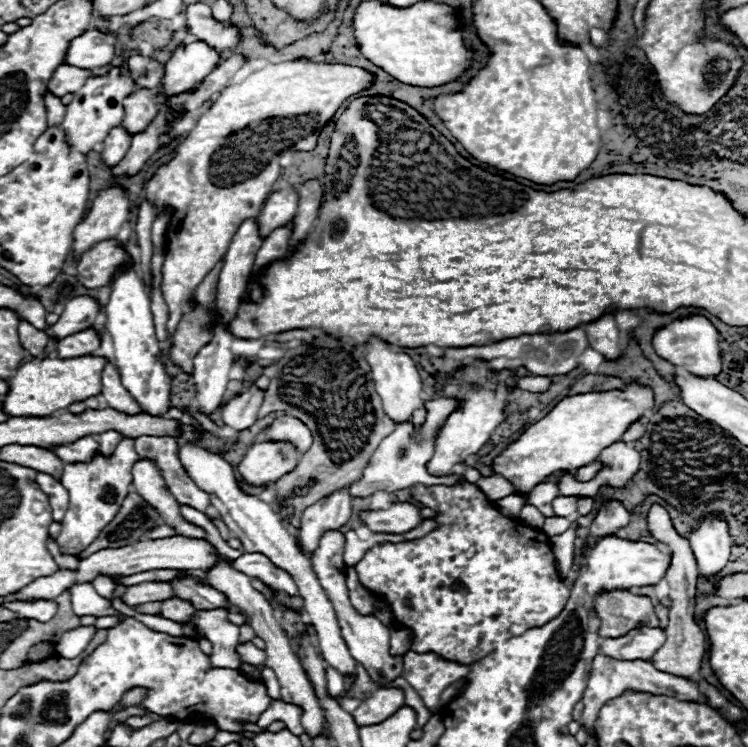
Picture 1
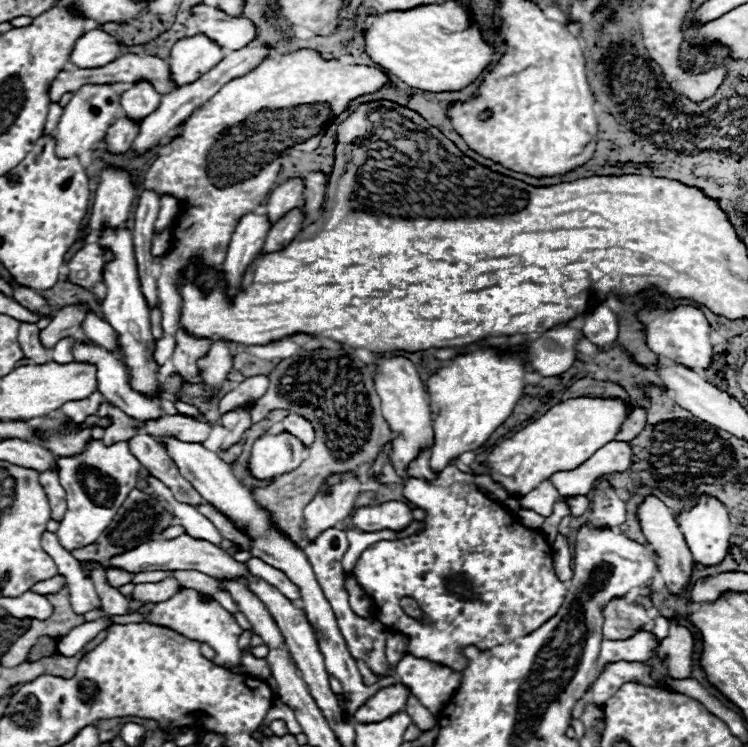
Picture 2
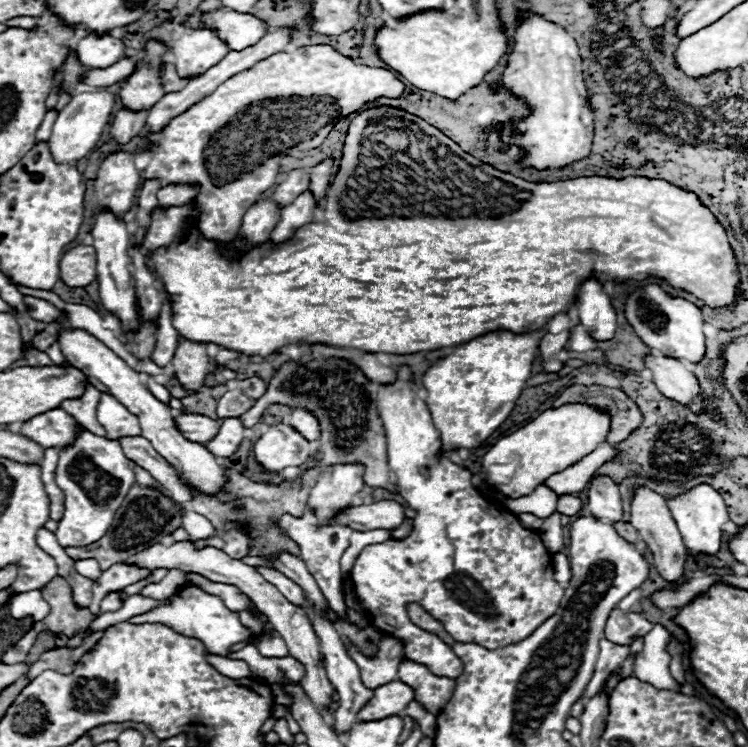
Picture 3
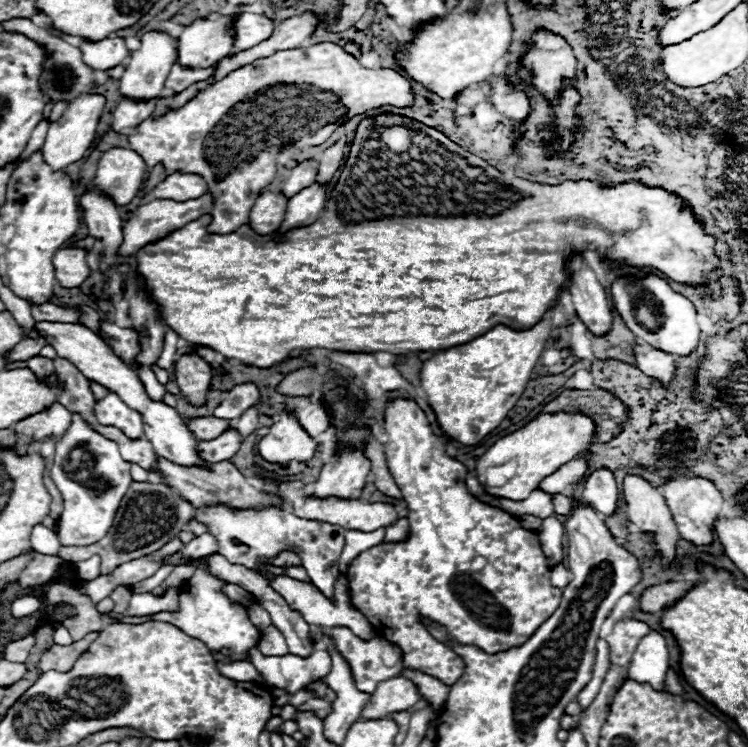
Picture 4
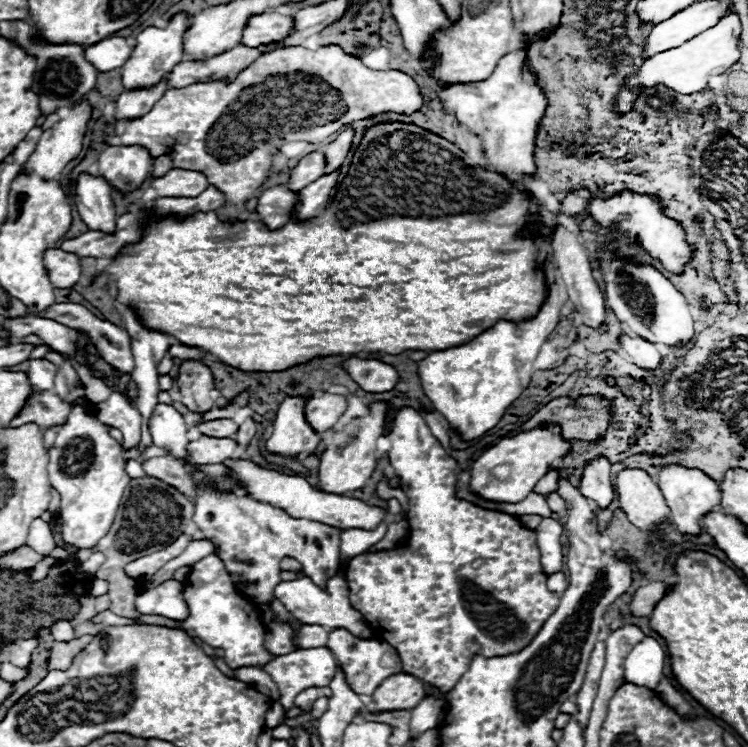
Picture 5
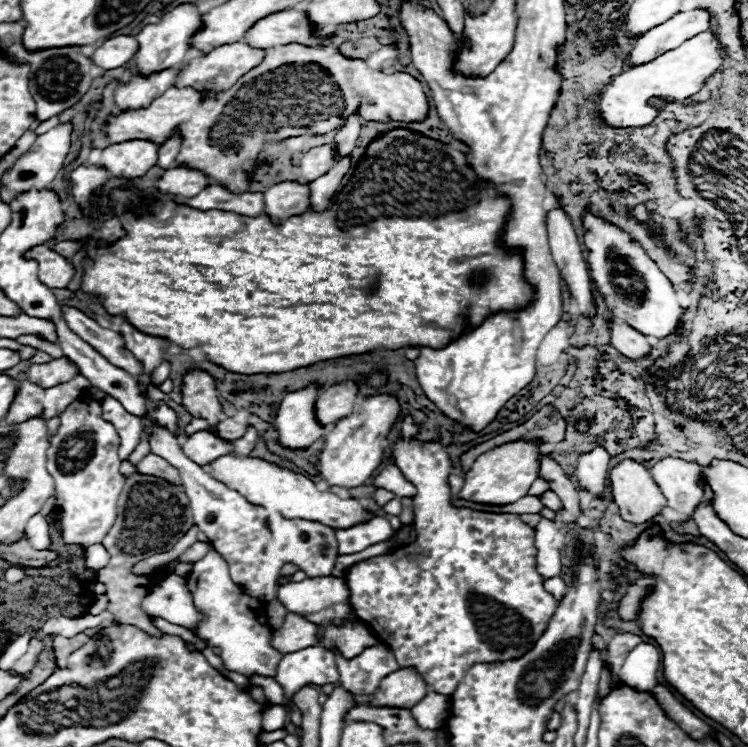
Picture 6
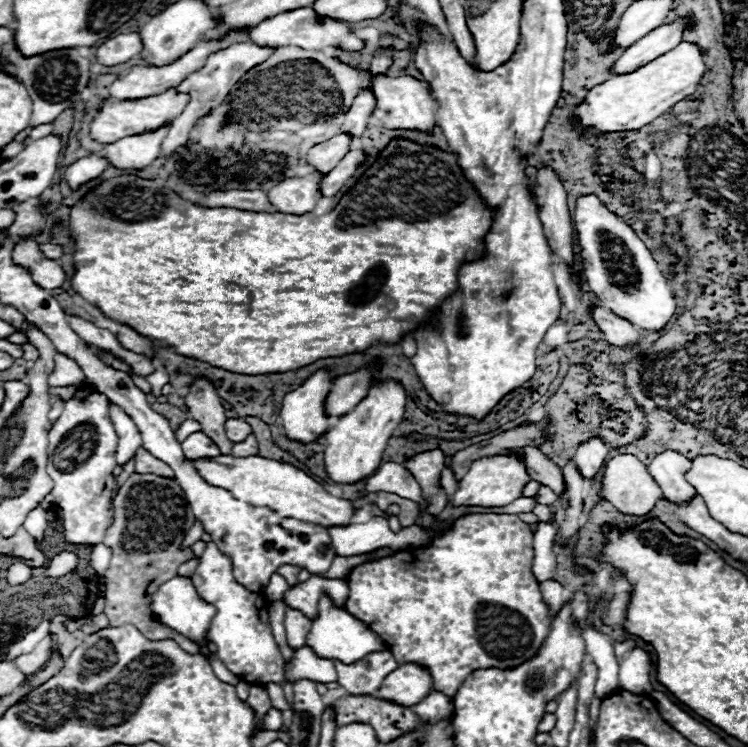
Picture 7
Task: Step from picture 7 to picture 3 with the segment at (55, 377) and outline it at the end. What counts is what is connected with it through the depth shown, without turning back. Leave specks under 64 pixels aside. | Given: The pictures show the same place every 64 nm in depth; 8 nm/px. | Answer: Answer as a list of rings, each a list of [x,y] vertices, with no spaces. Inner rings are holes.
[[[28,350],[28,352],[24,354],[24,358],[28,360],[28,366],[32,366],[32,368],[52,366],[52,364],[54,364],[48,356],[44,356],[44,352],[38,352],[38,350]]]

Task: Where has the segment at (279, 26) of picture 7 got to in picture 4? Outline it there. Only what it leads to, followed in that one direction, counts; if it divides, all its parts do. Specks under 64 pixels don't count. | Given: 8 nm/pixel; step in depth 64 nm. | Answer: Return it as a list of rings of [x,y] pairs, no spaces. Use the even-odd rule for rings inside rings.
[[[244,12],[238,22],[236,22],[236,48],[238,50],[248,50],[262,40],[268,40],[272,36],[274,28],[278,24],[262,14],[248,14]]]

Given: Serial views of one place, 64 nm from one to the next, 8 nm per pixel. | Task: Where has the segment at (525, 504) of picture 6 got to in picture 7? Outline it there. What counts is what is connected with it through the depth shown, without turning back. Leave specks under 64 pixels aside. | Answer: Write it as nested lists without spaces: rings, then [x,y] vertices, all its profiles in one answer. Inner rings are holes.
[[[520,496],[520,500],[514,500],[512,504],[506,506],[506,514],[532,512],[532,506],[534,506],[534,498],[524,498],[524,496]]]

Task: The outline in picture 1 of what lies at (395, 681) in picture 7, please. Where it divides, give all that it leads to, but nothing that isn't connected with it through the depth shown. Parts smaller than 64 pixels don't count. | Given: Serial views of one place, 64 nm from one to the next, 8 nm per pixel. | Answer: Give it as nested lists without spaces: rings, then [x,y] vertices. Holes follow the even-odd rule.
[[[380,688],[366,700],[362,700],[360,706],[352,712],[352,716],[358,726],[370,726],[384,722],[402,706],[404,706],[404,692],[400,688]]]

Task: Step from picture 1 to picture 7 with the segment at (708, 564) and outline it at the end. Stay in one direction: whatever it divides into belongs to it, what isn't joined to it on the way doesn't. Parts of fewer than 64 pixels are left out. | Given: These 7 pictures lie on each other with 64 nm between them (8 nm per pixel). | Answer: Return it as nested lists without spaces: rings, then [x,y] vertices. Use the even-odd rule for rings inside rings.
[[[664,450],[648,464],[648,472],[660,484],[664,496],[676,502],[690,500],[696,494],[696,490],[684,478],[684,472],[688,468],[690,468],[690,460],[674,450]]]

